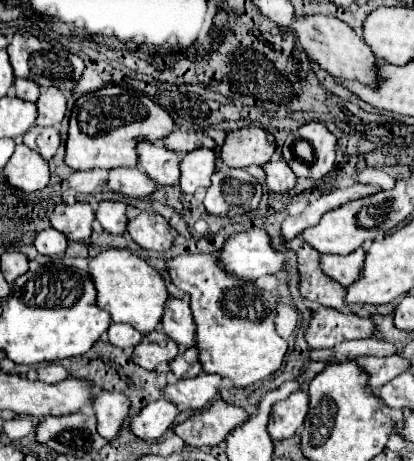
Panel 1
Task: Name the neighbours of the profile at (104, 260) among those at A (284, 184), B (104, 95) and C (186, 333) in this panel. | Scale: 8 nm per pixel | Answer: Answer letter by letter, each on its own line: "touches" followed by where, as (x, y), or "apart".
A: apart
B: apart
C: touches (163, 312)

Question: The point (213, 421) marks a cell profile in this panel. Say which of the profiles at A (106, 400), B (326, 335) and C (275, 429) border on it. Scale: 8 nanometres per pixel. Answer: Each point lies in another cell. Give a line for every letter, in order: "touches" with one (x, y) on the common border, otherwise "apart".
A: apart
B: apart
C: apart

